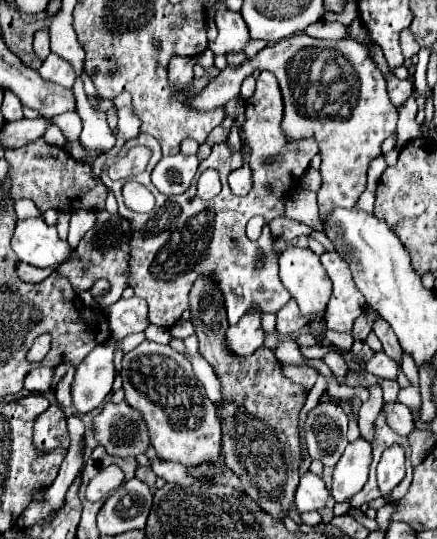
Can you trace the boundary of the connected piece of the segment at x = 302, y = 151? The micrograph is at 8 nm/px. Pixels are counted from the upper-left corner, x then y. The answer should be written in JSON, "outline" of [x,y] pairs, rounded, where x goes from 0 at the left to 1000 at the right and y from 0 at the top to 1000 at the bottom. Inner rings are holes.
{"outline":[[[600,132],[590,150],[586,150],[586,173],[563,187],[563,228],[554,232],[558,250],[554,250],[554,269],[572,269],[577,288],[572,288],[572,310],[577,310],[577,354],[568,362],[535,362],[522,347],[517,328],[554,310],[554,284],[526,284],[517,262],[503,265],[499,273],[485,273],[485,284],[476,295],[458,299],[446,330],[435,343],[435,351],[416,362],[371,362],[366,354],[352,351],[343,336],[343,317],[348,317],[362,299],[371,293],[366,267],[348,250],[325,247],[320,254],[293,262],[284,269],[284,280],[275,280],[275,291],[311,273],[330,269],[348,280],[343,302],[330,321],[311,328],[330,347],[348,354],[357,365],[357,388],[343,395],[307,395],[297,391],[284,373],[279,373],[279,343],[284,336],[256,336],[243,321],[252,299],[233,310],[233,340],[243,343],[247,354],[261,358],[270,369],[275,399],[302,414],[302,443],[297,443],[297,510],[293,510],[293,529],[311,540],[316,551],[339,558],[343,570],[343,599],[357,607],[389,610],[416,584],[416,577],[430,573],[430,544],[444,525],[444,514],[458,510],[499,510],[508,506],[508,544],[517,555],[517,577],[522,577],[522,599],[540,603],[545,592],[568,581],[568,577],[600,577],[609,570],[613,551],[613,581],[632,581],[654,558],[664,555],[664,544],[645,529],[636,514],[636,469],[622,462],[622,436],[613,414],[650,399],[650,377],[645,362],[654,362],[682,325],[691,325],[709,295],[728,284],[728,269],[719,258],[686,258],[686,262],[659,262],[654,247],[645,243],[645,210],[650,210],[650,191],[645,191],[645,173],[636,161],[636,147]],[[490,310],[503,321],[508,336],[508,354],[481,373],[462,373],[449,358],[453,330],[467,314]],[[577,403],[604,403],[609,417],[600,421],[600,436],[590,447],[572,447],[563,440],[563,414]],[[600,473],[600,495],[586,499],[586,484]]]}

